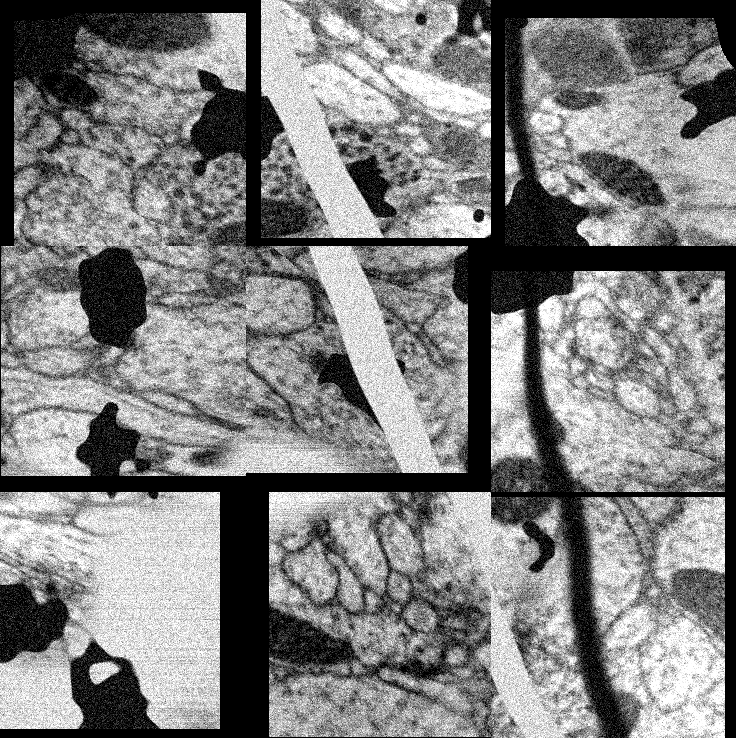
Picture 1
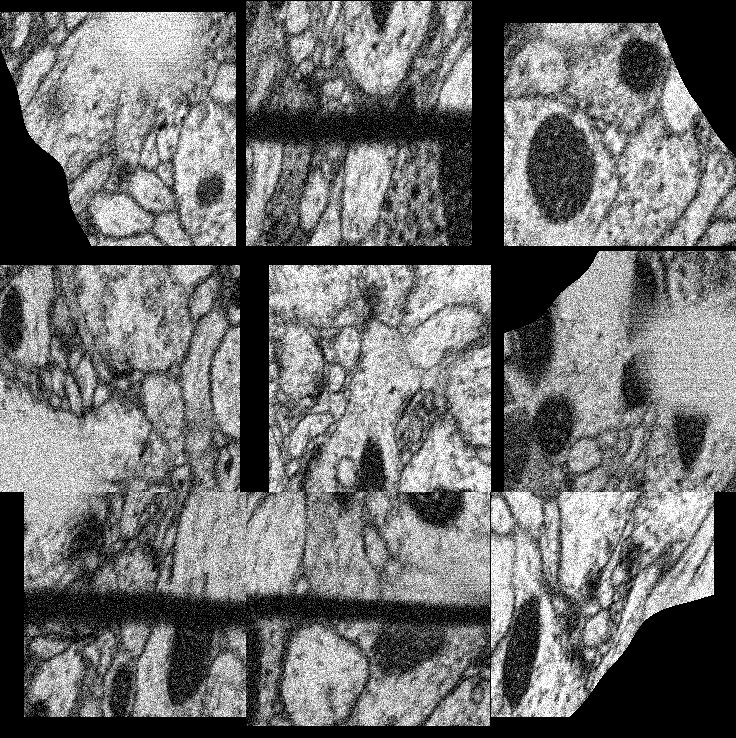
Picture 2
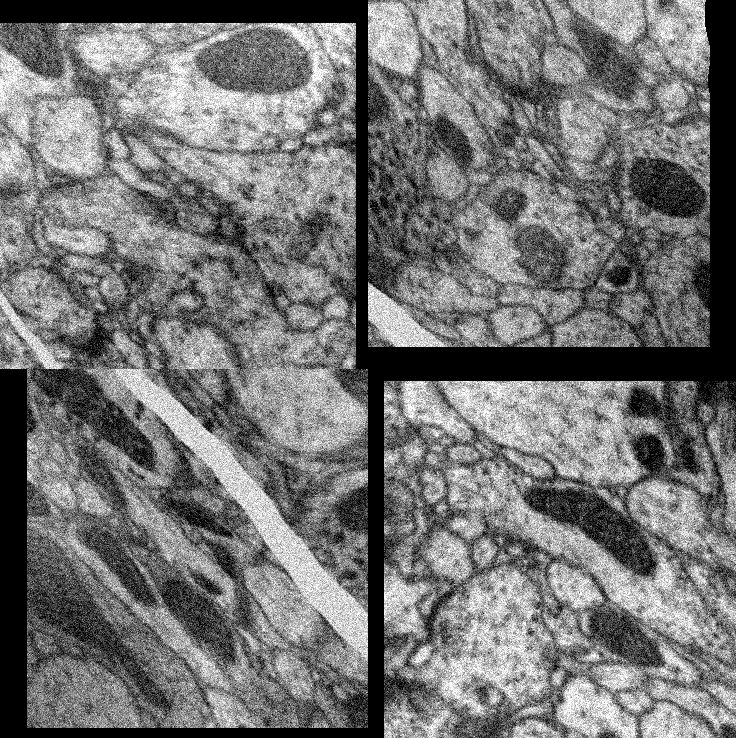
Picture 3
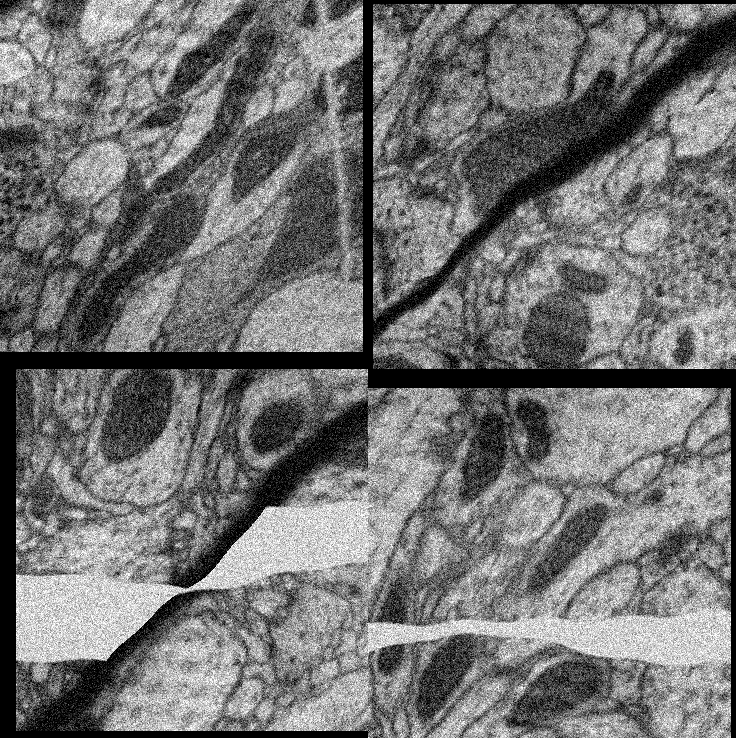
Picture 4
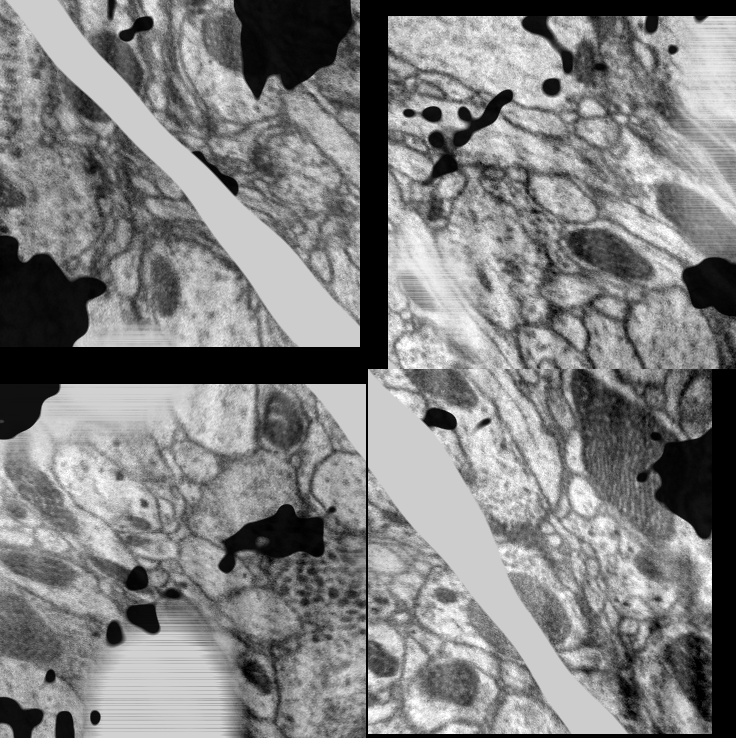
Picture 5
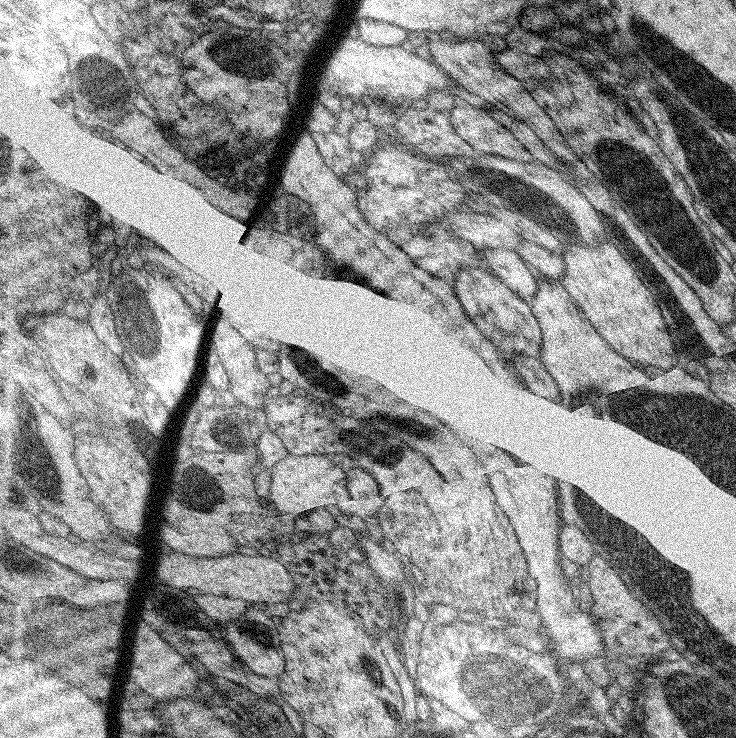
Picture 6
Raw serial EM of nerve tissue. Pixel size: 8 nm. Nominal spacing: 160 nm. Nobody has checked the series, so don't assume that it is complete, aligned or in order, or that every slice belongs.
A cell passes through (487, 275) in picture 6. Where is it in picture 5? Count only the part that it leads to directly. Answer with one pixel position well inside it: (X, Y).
(536, 344)

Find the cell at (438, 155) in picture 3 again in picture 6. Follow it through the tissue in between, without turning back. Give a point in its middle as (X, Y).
(381, 558)

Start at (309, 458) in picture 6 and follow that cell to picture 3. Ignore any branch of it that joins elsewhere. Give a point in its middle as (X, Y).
(389, 32)

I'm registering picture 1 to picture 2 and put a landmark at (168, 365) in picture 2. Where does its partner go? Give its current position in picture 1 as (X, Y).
(125, 377)

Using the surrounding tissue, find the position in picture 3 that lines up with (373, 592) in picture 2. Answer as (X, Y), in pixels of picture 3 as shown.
(343, 343)

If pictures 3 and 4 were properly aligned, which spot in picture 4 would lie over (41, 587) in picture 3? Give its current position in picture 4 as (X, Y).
(320, 213)

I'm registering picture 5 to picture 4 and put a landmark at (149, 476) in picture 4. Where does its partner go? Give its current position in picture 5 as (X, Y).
(243, 97)

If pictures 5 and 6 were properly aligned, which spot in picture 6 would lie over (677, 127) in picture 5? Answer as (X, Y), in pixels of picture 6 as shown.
(650, 83)

